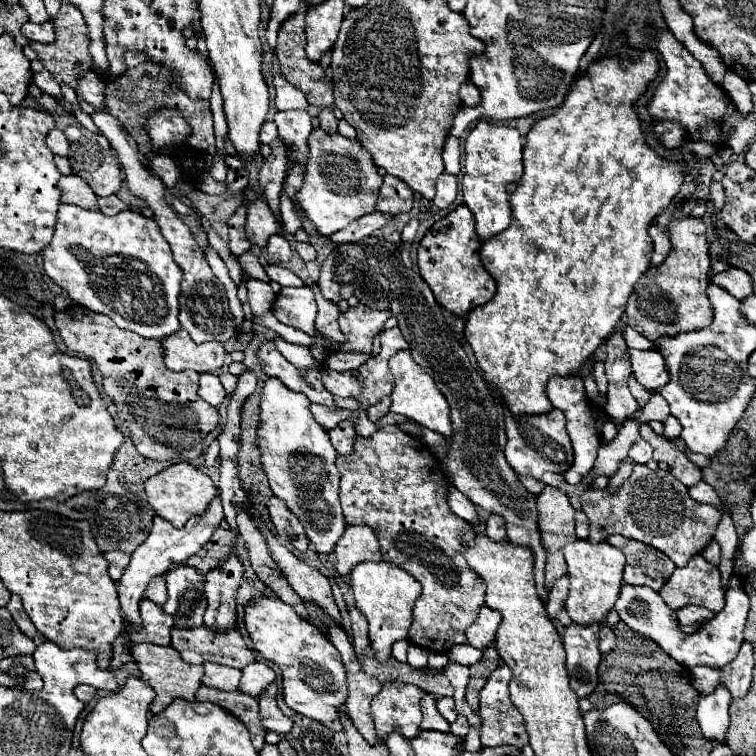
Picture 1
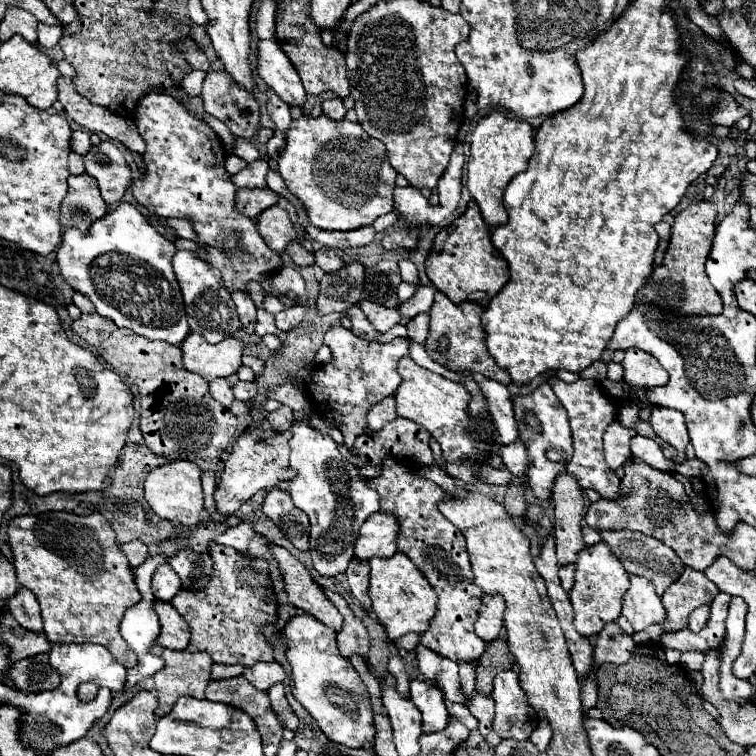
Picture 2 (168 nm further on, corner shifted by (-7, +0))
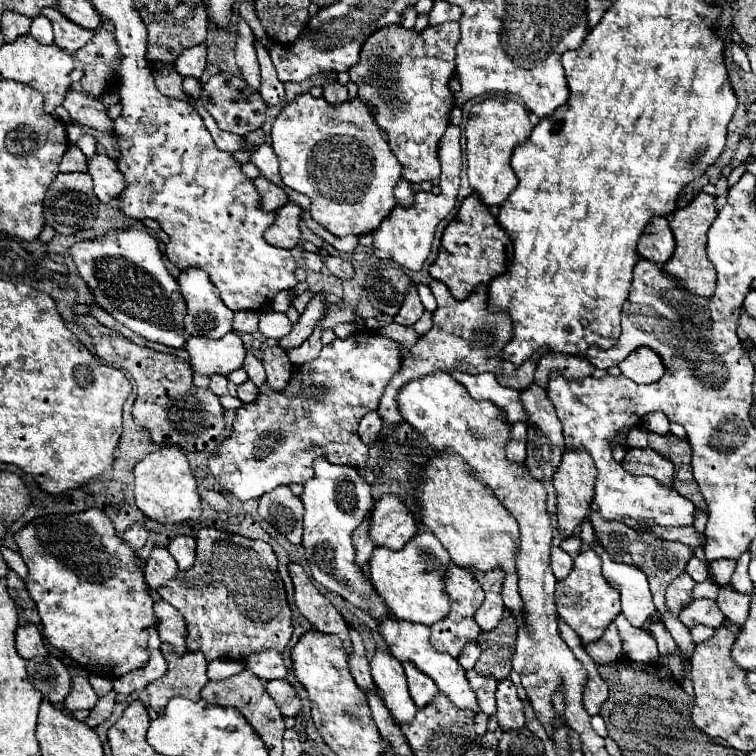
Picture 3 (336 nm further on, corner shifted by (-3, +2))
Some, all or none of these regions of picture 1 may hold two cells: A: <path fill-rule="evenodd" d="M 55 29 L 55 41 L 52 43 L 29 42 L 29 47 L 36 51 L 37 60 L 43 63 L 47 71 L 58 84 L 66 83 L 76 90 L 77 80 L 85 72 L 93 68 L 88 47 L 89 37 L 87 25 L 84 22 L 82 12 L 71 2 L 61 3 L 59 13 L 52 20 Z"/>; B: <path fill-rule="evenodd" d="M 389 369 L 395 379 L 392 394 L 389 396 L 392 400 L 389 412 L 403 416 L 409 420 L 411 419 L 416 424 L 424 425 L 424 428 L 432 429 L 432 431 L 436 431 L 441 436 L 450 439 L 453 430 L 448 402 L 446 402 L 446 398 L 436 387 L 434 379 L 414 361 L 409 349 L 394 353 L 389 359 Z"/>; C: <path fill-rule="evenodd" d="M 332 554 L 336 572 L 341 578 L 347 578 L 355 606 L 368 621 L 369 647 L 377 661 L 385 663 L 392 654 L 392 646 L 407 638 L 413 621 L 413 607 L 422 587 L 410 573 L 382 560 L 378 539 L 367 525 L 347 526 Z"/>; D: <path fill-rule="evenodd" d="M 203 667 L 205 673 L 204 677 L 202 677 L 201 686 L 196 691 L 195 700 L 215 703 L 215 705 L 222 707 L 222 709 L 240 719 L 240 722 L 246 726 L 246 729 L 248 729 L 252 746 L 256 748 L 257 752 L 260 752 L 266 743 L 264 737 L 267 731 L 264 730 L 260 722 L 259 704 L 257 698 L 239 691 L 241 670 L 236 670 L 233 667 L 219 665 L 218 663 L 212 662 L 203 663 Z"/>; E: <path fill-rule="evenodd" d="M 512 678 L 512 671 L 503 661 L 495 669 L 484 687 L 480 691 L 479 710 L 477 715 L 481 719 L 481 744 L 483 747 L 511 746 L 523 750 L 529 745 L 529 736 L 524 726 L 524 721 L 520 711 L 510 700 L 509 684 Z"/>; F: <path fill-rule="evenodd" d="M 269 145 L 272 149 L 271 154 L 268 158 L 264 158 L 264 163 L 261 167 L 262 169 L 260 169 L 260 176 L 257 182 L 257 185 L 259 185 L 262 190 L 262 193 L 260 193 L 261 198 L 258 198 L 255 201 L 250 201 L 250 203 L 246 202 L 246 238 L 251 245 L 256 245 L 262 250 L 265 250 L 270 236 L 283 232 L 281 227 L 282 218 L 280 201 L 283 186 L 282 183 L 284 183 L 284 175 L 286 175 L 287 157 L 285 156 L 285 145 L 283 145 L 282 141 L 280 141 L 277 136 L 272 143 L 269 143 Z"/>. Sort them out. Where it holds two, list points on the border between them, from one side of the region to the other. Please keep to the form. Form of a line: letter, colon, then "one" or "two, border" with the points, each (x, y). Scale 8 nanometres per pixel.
A: one
B: one
C: two, border (381, 560), (359, 562), (349, 572), (347, 578)
D: two, border (201, 685), (221, 690), (238, 690)
E: one
F: two, border (260, 198), (268, 205), (273, 215), (280, 222)

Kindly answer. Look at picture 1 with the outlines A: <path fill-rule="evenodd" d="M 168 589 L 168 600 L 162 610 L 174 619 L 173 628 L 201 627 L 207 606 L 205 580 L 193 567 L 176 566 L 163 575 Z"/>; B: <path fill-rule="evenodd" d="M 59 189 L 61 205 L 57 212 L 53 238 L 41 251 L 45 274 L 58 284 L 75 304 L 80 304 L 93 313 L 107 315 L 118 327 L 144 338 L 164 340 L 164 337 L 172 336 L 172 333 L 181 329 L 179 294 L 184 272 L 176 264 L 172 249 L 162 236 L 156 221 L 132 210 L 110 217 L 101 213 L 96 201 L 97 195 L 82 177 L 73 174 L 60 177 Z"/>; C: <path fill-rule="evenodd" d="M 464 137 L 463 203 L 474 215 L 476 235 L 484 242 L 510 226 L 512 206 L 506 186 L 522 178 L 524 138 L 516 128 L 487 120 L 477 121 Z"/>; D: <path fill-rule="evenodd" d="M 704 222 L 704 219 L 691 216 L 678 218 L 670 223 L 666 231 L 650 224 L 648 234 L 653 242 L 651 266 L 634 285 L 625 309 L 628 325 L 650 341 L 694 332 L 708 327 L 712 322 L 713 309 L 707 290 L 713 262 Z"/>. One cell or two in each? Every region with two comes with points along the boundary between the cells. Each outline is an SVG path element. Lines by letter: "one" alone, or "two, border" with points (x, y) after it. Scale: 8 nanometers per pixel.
A: one
B: two, border (61, 204), (75, 204), (88, 210), (98, 210)
C: one
D: two, border (666, 230), (670, 244), (669, 252), (660, 264), (651, 266)

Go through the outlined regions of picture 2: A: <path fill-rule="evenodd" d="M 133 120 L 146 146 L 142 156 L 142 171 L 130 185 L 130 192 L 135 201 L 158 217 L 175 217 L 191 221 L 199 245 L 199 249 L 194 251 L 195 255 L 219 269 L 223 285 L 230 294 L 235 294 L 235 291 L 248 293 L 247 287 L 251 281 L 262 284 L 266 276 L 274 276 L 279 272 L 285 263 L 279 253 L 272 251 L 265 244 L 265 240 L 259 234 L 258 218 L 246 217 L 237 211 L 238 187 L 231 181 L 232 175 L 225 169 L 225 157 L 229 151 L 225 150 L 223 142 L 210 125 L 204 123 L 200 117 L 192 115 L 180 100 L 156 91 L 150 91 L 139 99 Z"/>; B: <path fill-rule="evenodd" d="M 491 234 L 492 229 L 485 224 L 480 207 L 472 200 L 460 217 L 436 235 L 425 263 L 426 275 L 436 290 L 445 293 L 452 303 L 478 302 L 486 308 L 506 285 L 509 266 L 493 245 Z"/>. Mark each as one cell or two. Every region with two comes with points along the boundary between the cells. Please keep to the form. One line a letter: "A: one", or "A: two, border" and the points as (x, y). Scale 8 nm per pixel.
A: one
B: one

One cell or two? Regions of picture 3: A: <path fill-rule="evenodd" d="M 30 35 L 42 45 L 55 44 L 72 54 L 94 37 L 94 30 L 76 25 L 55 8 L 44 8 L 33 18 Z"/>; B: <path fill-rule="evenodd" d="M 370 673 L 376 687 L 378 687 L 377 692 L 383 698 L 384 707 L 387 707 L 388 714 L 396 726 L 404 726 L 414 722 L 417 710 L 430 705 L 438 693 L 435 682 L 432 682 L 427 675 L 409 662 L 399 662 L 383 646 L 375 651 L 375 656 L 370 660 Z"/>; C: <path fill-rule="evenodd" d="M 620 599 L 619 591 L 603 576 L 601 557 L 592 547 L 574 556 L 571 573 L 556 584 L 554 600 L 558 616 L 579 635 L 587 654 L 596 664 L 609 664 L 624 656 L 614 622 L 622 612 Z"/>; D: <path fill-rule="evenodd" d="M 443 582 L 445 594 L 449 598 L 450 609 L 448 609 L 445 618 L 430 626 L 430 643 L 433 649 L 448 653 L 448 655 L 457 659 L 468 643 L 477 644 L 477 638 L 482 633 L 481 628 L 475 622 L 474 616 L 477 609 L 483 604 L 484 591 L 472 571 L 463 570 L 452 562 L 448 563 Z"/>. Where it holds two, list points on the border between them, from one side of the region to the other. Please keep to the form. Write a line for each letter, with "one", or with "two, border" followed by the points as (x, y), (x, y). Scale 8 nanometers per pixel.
A: two, border (39, 14), (42, 14), (50, 22), (54, 43)
B: two, border (402, 662), (410, 698), (418, 708)
C: two, border (613, 622), (604, 629), (599, 638), (591, 641), (586, 646)
D: one

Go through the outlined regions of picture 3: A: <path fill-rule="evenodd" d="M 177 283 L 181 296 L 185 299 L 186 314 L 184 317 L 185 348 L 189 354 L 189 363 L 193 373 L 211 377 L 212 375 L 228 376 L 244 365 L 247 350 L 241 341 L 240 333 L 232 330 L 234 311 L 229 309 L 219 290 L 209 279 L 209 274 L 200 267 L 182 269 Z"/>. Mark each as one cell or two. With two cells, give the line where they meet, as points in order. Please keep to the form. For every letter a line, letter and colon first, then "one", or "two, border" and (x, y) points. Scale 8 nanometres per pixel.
A: two, border (231, 330), (219, 338), (197, 335), (189, 335), (187, 337)

